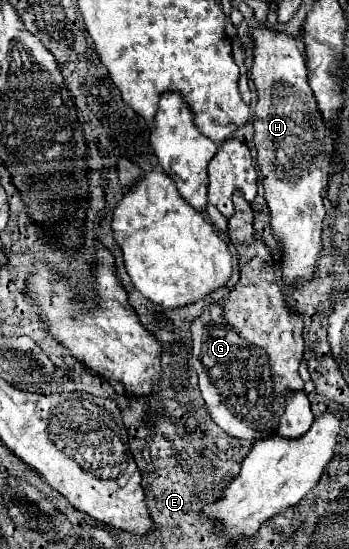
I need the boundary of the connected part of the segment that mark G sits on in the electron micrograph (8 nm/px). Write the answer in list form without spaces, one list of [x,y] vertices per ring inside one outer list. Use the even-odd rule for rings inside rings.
[[[256,241],[256,257],[240,267],[240,281],[224,297],[224,301],[208,307],[202,317],[192,323],[192,341],[194,341],[194,369],[200,377],[200,391],[206,401],[208,415],[214,423],[234,439],[260,441],[276,433],[280,415],[284,411],[286,395],[290,391],[304,389],[304,381],[298,375],[298,367],[304,355],[304,337],[302,337],[302,317],[294,315],[286,303],[284,295],[274,279],[274,259],[264,241]],[[244,285],[250,287],[250,293],[244,293]]]

